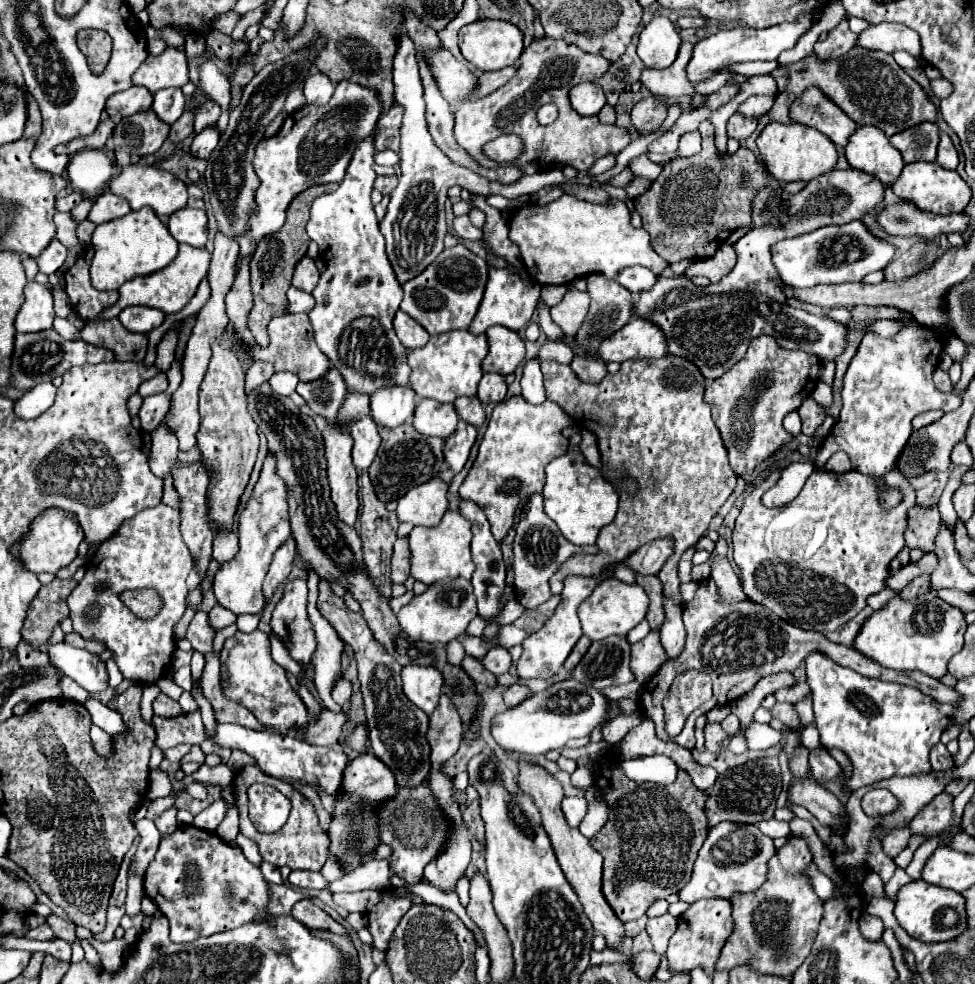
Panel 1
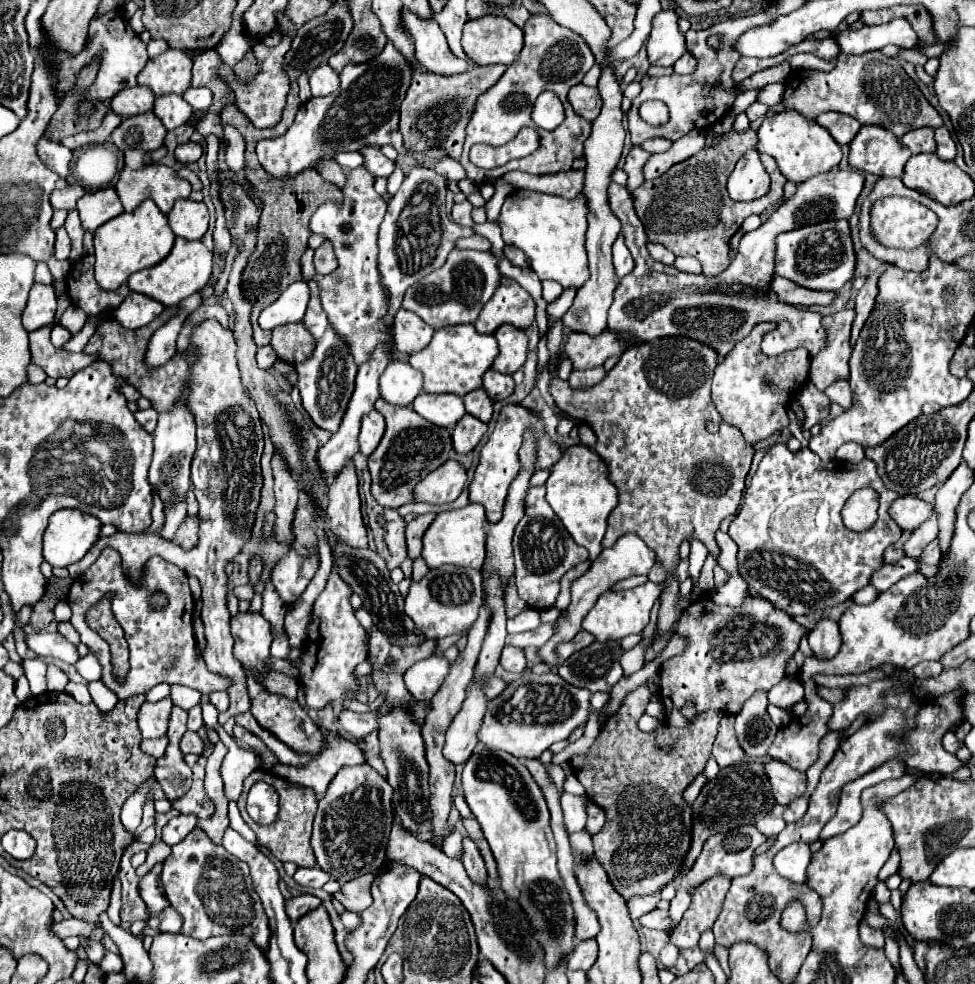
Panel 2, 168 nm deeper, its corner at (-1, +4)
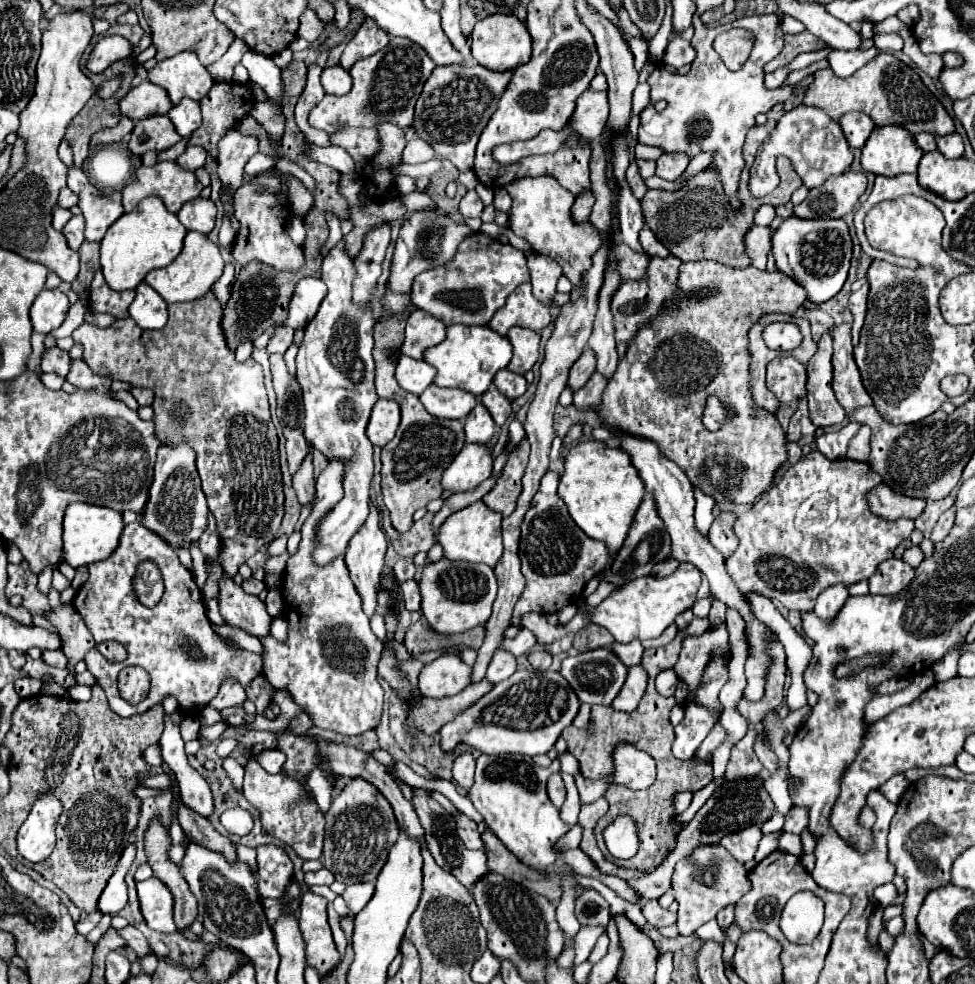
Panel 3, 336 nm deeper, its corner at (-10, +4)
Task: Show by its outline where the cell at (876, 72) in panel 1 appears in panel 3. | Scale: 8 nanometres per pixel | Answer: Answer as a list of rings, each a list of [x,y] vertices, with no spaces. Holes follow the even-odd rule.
[[[882,52],[878,58],[870,60],[866,66],[856,70],[848,78],[838,78],[828,68],[816,70],[814,82],[808,86],[802,104],[822,108],[832,120],[838,120],[846,112],[858,110],[868,114],[876,126],[898,124],[910,134],[934,132],[936,136],[944,136],[954,132],[954,120],[944,110],[944,106],[932,96],[932,92],[922,84],[920,76],[888,52]]]

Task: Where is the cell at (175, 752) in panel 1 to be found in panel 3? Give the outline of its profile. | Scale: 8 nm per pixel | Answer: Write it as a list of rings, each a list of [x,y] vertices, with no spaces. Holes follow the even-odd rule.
[[[228,678],[228,680],[222,684],[220,692],[210,700],[210,706],[216,708],[216,710],[224,710],[224,708],[230,708],[230,706],[242,708],[244,702],[246,702],[244,688],[242,688],[236,680]]]

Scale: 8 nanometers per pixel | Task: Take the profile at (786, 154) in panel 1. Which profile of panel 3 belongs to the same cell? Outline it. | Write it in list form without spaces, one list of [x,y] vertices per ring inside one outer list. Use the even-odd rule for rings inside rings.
[[[796,106],[778,120],[768,142],[762,144],[758,156],[778,156],[778,154],[790,158],[794,170],[798,172],[806,188],[822,186],[830,176],[842,174],[852,164],[852,150],[838,122],[834,122],[826,112],[814,106]]]

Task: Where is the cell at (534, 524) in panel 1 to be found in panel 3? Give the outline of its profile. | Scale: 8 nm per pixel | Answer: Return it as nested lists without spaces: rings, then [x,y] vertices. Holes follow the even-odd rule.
[[[548,470],[540,480],[540,490],[536,492],[530,510],[522,522],[522,538],[520,538],[520,560],[522,574],[526,578],[526,588],[516,602],[512,624],[520,626],[520,616],[524,612],[540,612],[554,614],[564,606],[574,604],[586,586],[586,582],[596,576],[610,560],[610,552],[598,540],[588,538],[576,524],[570,520],[566,504],[558,496],[558,474]]]

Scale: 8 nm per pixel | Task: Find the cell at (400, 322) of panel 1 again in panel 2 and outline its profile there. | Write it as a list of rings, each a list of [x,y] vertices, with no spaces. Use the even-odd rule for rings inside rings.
[[[399,310],[395,314],[395,326],[393,326],[393,334],[395,334],[395,350],[409,356],[413,352],[423,350],[433,336],[433,328],[423,322],[417,314],[409,312],[409,310]]]

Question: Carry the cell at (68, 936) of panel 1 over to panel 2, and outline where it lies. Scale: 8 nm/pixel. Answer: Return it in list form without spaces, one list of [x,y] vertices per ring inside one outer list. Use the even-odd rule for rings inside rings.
[[[81,938],[81,944],[87,948],[87,956],[89,956],[89,960],[91,962],[95,962],[95,964],[99,964],[101,960],[103,960],[103,956],[105,956],[105,946],[101,944],[101,942],[97,942],[97,940],[89,940],[89,938]]]

